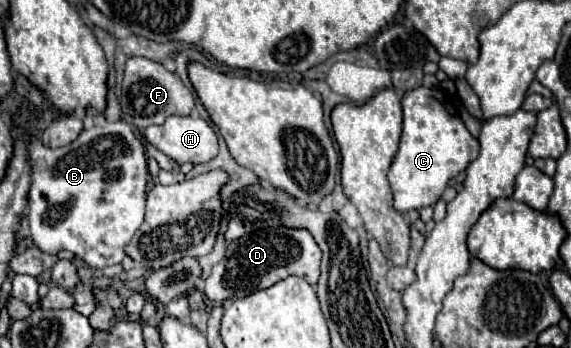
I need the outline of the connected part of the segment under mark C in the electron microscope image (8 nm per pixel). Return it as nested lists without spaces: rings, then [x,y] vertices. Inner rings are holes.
[[[417,87],[413,91],[407,91],[403,95],[403,135],[399,143],[399,151],[391,163],[389,169],[389,185],[395,199],[395,209],[405,213],[409,209],[421,209],[427,205],[435,205],[441,193],[445,191],[447,183],[479,155],[479,141],[467,131],[465,123],[457,115],[455,107],[449,101],[441,101],[435,97],[435,93],[427,87]]]

